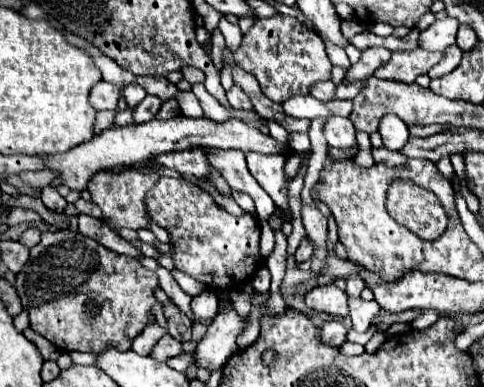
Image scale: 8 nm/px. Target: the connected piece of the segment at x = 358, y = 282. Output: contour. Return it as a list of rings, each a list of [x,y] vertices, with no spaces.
[[[349,274],[345,282],[347,282],[347,290],[345,290],[345,292],[347,292],[349,296],[355,296],[355,298],[357,298],[357,296],[361,294],[361,290],[365,288],[363,278],[361,278],[361,276],[357,276],[357,274]]]

